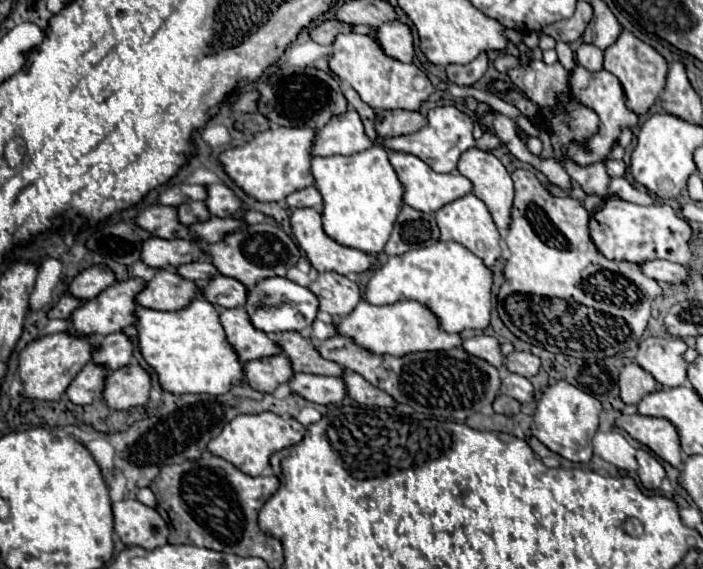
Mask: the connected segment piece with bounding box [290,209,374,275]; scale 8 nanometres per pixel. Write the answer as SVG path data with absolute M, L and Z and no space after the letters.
M292 209L290 211L290 227L292 227L292 235L294 235L298 247L306 253L308 263L316 271L336 271L336 273L342 273L342 275L348 275L348 273L364 273L374 263L374 257L372 255L362 253L358 249L342 247L342 245L330 241L326 237L326 233L322 233L320 213L316 209Z

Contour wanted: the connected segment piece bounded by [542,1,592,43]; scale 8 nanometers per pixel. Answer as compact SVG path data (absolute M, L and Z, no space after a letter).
M578 1L576 11L570 19L564 21L556 21L554 25L548 25L546 29L542 29L542 33L550 35L554 41L564 41L564 43L572 43L576 39L582 37L588 21L592 19L592 7L584 1Z

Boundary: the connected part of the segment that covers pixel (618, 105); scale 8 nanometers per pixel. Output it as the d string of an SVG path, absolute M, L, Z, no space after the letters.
M580 65L574 67L574 71L570 73L570 79L568 79L568 87L570 87L570 95L576 103L592 109L598 117L600 117L600 127L596 133L592 133L586 143L580 143L580 141L572 141L568 145L568 159L574 161L576 165L592 165L592 163L598 163L598 161L604 161L606 157L610 157L610 151L612 147L616 145L616 139L618 139L618 133L622 127L636 127L638 123L638 117L626 109L624 105L624 93L622 93L622 87L618 83L618 79L612 75L612 73L606 73L604 69L598 71L598 73L590 73L586 69L582 69Z

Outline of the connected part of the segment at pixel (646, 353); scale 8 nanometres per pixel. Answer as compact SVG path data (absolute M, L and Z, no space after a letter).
M648 337L644 341L640 341L640 349L634 357L634 363L638 363L644 371L648 371L658 383L662 383L664 387L680 387L686 383L686 361L684 361L684 351L686 351L686 343L680 337Z

